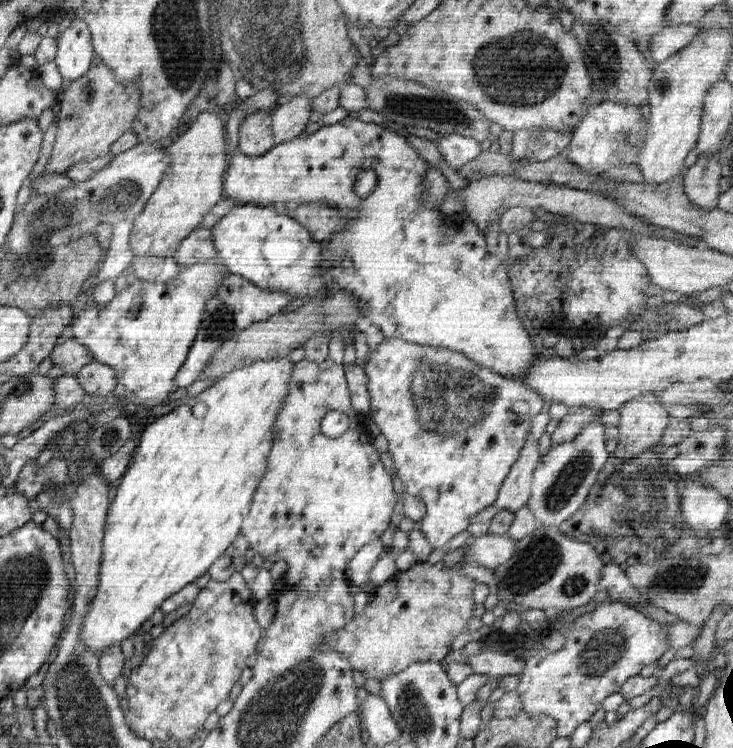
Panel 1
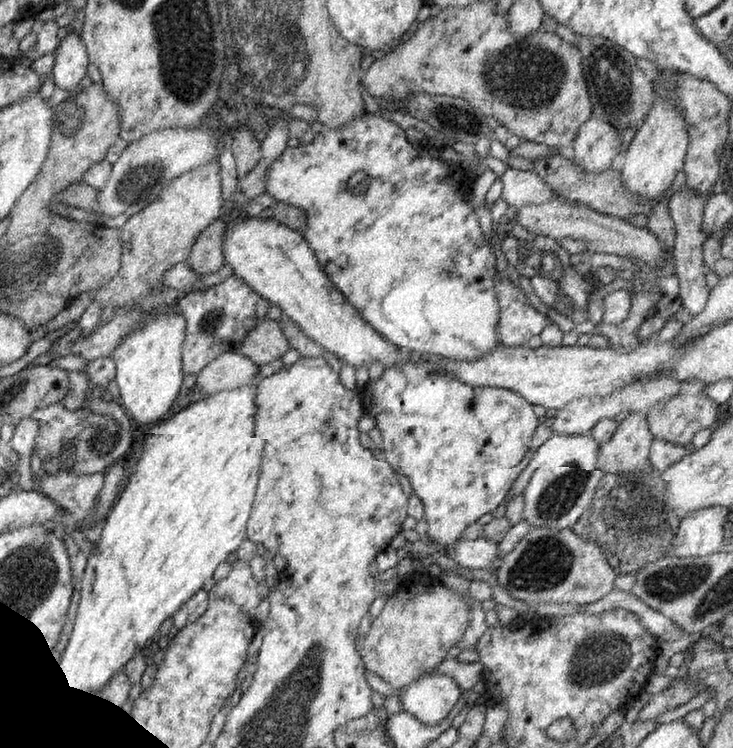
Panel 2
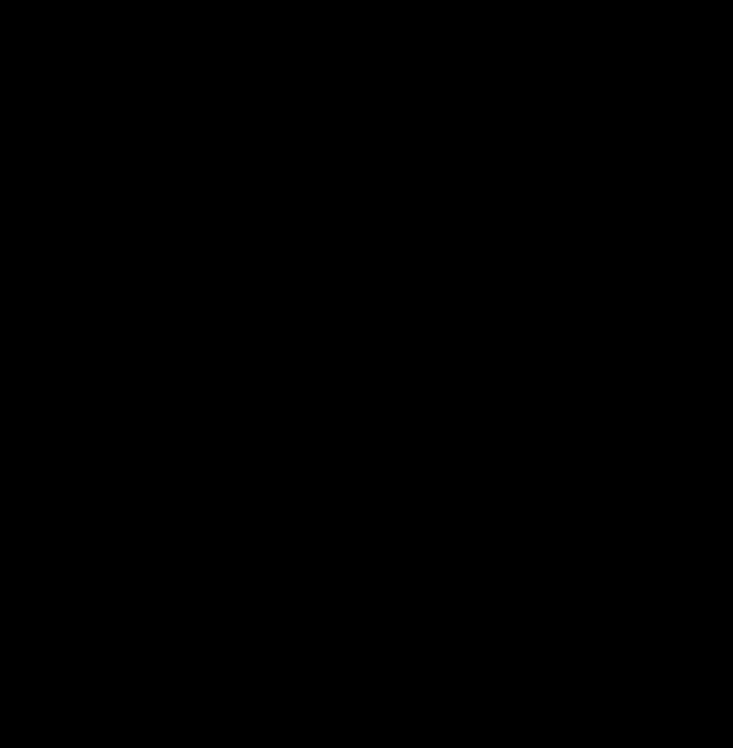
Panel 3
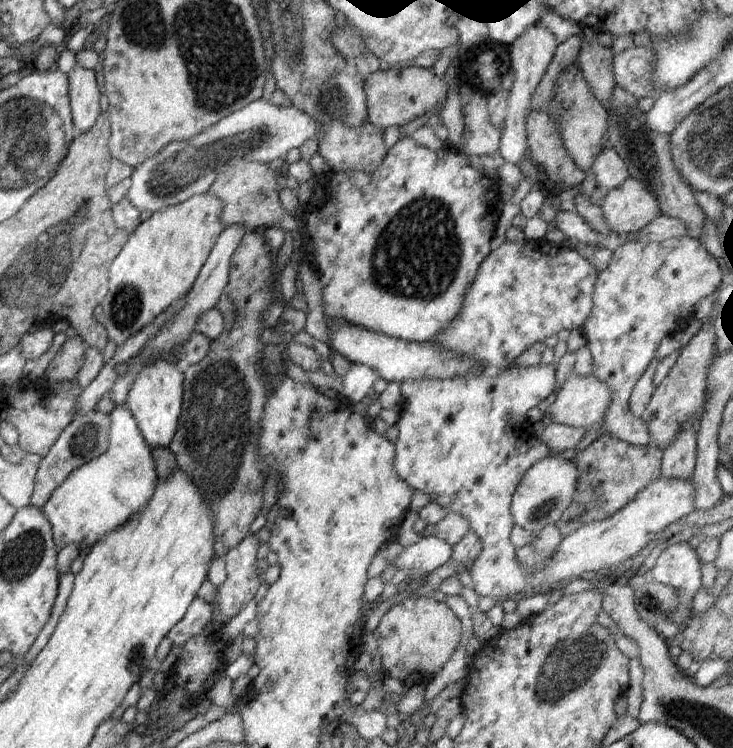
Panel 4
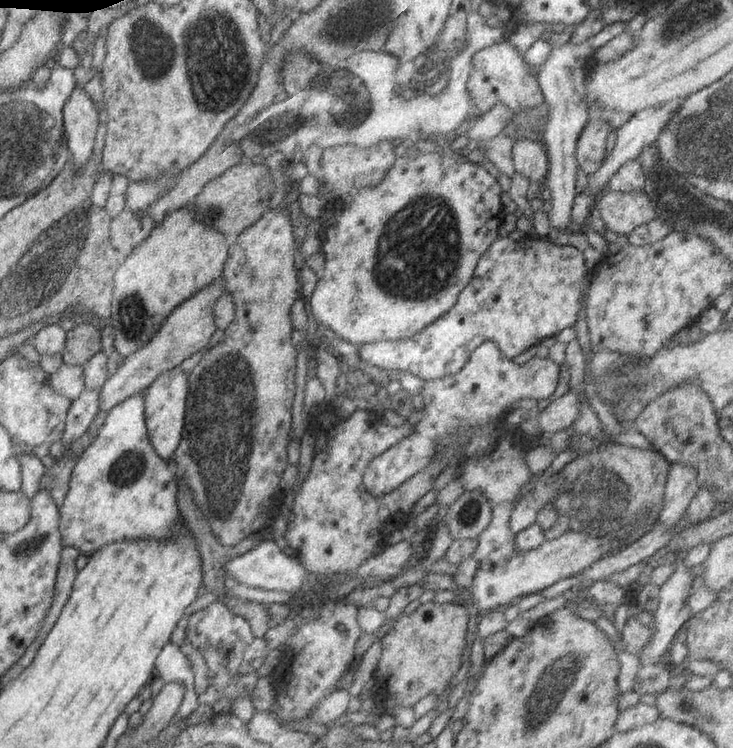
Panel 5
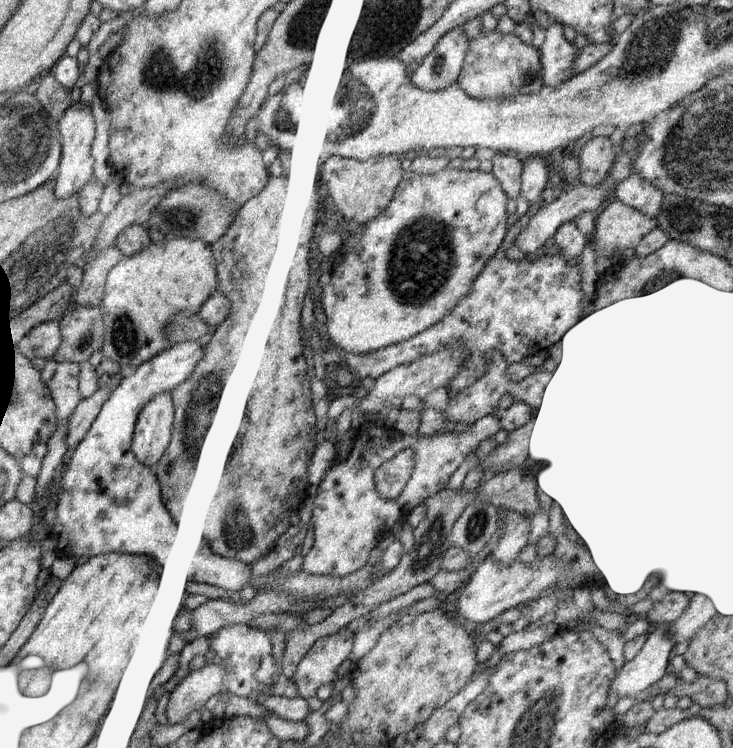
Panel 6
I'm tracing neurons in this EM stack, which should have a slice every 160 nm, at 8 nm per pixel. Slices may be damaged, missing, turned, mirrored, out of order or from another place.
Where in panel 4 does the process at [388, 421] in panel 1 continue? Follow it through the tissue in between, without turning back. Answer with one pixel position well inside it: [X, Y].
[465, 441]

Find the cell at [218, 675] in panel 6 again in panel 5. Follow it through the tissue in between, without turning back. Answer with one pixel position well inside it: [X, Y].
[164, 708]

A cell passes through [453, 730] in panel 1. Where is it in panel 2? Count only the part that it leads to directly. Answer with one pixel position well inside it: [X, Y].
[429, 699]

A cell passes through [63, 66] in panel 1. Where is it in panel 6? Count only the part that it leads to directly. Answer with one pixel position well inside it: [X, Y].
[77, 127]

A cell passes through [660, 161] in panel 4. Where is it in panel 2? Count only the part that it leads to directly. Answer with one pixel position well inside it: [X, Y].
[620, 94]

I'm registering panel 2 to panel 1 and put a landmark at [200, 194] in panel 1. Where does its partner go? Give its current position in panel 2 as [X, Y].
[194, 194]

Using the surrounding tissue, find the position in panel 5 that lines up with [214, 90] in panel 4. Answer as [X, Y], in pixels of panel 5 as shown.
[209, 95]

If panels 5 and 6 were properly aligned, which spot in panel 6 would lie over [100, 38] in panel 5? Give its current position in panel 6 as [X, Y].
[100, 31]

